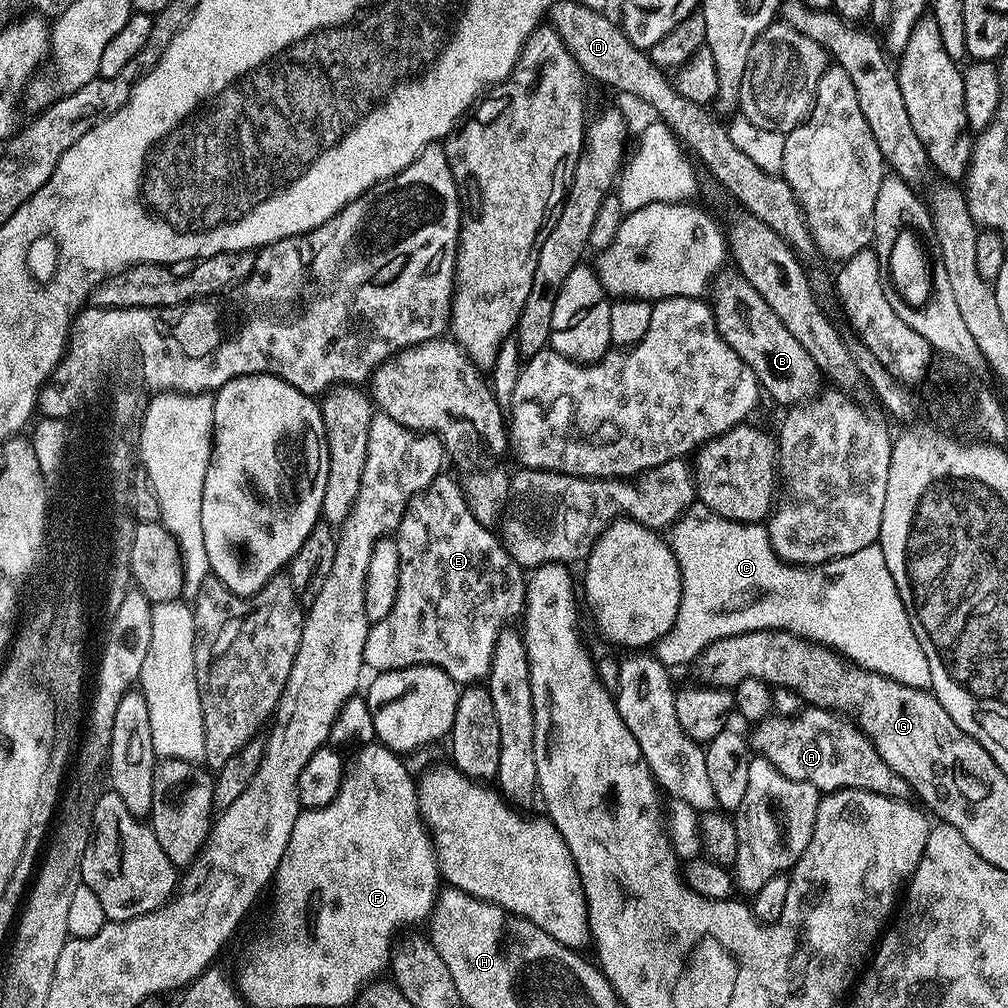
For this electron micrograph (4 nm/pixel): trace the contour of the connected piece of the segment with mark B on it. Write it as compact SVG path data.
M721 271L710 289L712 317L716 319L720 336L738 354L738 358L754 370L761 389L767 395L769 392L778 403L795 406L813 399L822 388L820 367L814 358L810 358L806 346L786 330L782 318L774 314L766 298L739 271L728 271Z

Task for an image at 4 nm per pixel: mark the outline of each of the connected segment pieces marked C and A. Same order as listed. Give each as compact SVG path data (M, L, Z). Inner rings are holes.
M703 506L689 508L672 525L670 543L674 558L678 562L678 570L682 574L682 602L678 606L678 618L674 622L674 626L654 645L656 659L661 660L670 670L675 669L675 664L688 664L691 660L693 663L700 653L706 650L706 646L710 646L722 638L730 638L738 634L750 634L751 632L789 632L791 636L801 636L804 640L810 640L814 644L822 644L831 648L833 652L858 665L859 668L869 668L871 672L877 672L906 686L925 690L931 689L930 662L926 662L926 654L922 654L922 646L918 642L918 638L914 638L914 630L910 626L908 611L898 594L898 586L894 586L894 578L890 578L890 566L886 566L886 554L882 554L879 543L862 546L862 550L854 550L854 554L840 556L837 560L828 561L827 564L815 566L787 564L774 550L768 529L763 523L743 524L742 522L734 522L730 518L722 518L718 514L714 514L710 509Z
M808 706L795 716L773 714L759 721L755 728L756 733L750 736L751 747L782 770L786 778L810 782L824 794L853 788L897 798L909 795L908 783L882 762L864 731L839 712Z

